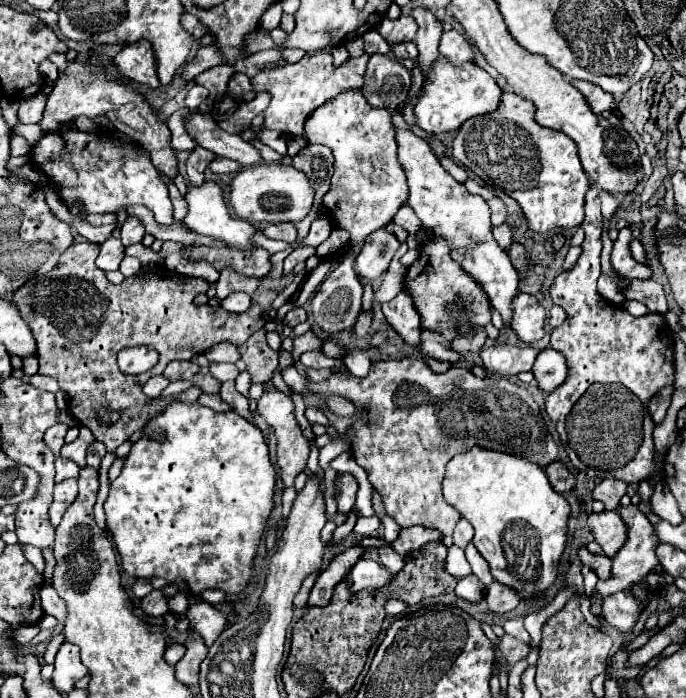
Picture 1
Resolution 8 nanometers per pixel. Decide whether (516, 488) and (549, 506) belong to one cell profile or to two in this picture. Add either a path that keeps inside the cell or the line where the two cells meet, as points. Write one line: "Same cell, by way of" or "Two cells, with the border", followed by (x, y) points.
Same cell, by way of (532, 499)

